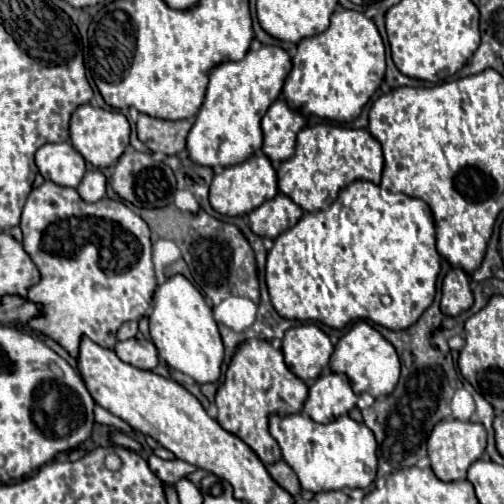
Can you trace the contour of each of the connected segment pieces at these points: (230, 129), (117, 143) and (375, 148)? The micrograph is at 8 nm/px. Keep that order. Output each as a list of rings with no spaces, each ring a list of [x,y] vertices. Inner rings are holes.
[[[280,46],[250,50],[238,62],[224,62],[210,72],[204,104],[188,134],[188,152],[200,166],[232,166],[244,162],[262,148],[260,120],[280,96],[284,80],[292,70],[290,54]]]
[[[82,104],[74,110],[74,114],[70,118],[72,146],[84,156],[84,160],[88,160],[96,168],[106,168],[106,166],[114,164],[126,150],[128,138],[130,138],[130,124],[128,124],[126,116],[120,112],[108,112],[102,108],[94,108],[90,104]]]
[[[316,124],[300,130],[296,154],[284,160],[278,168],[278,188],[292,198],[304,212],[328,208],[338,192],[354,180],[380,184],[384,156],[380,142],[364,128],[342,128],[334,124]]]

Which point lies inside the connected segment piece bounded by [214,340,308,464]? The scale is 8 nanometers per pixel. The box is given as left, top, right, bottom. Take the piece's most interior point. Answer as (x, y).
(258, 383)

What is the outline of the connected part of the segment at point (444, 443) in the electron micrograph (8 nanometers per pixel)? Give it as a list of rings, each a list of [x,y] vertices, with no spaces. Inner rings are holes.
[[[448,418],[436,424],[436,428],[428,438],[428,458],[432,462],[432,470],[444,482],[464,480],[468,466],[474,460],[478,460],[484,454],[484,450],[486,450],[486,432],[484,432],[484,426],[478,422],[460,422],[460,420]]]

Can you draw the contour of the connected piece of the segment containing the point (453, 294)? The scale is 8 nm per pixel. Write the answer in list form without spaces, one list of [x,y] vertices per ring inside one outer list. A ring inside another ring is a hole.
[[[452,268],[442,282],[442,312],[448,316],[458,316],[462,310],[474,304],[468,274],[462,268]]]

